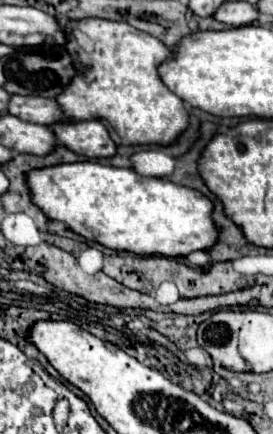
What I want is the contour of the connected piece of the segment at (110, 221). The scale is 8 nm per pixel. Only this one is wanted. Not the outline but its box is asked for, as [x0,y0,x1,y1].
[26,162,216,256]

